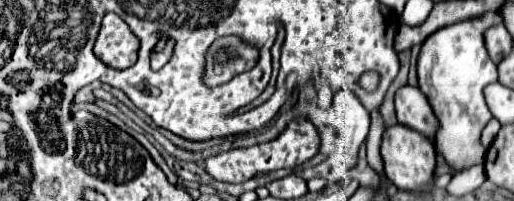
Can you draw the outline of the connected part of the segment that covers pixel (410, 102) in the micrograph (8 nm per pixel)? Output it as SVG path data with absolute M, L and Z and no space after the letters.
M404 85L396 93L394 103L396 103L396 115L398 115L400 125L406 125L406 127L422 133L430 141L436 139L440 123L418 87Z

